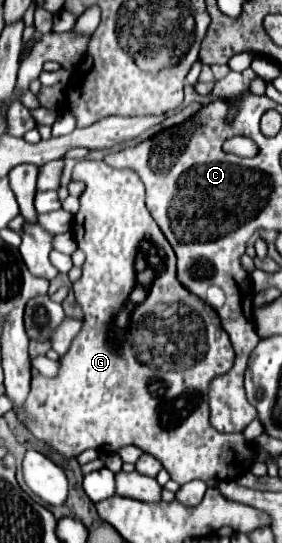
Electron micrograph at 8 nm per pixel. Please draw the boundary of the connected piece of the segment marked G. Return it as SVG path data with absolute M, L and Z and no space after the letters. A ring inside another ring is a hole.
M80 160L71 175L71 181L81 181L86 184L86 188L90 188L92 194L82 194L80 196L80 210L78 214L74 216L74 236L76 236L76 242L78 242L78 248L84 250L86 254L86 262L84 262L84 268L82 268L82 278L78 282L74 282L72 290L74 290L74 296L76 296L76 302L80 304L82 312L84 312L84 324L82 324L82 330L78 332L78 336L72 340L68 352L64 356L60 356L58 360L58 374L54 378L48 378L48 376L34 376L32 378L32 390L30 390L30 396L26 400L26 412L30 414L32 418L32 424L28 426L28 430L48 442L54 450L58 450L60 454L64 456L78 456L80 452L88 450L88 448L94 448L98 452L118 452L122 446L126 444L134 444L138 446L142 452L148 452L152 454L156 460L162 462L164 470L170 474L170 478L174 482L178 482L180 486L190 482L190 480L210 480L210 478L216 478L216 480L236 480L238 476L246 474L254 462L254 444L246 444L244 436L242 434L232 434L232 436L226 436L226 434L220 434L216 432L210 422L208 422L208 382L214 378L214 376L220 376L220 374L226 374L232 364L234 364L234 350L232 350L232 344L228 340L228 334L224 332L224 328L220 326L220 318L216 314L214 308L210 308L206 302L202 302L198 296L190 294L176 278L176 254L172 250L172 246L168 244L168 240L164 238L162 230L158 228L158 224L154 222L152 214L146 210L145 204L145 187L142 186L142 180L138 178L138 174L134 174L134 170L118 170L120 166L122 168L130 166L124 166L126 160L116 160L116 166L108 166L102 160ZM142 256L142 270L138 270L138 264L136 264L136 258ZM142 272L150 272L150 276L154 276L154 280L150 282L148 290L146 290L146 300L142 304L132 304L130 302L130 294L132 290L138 286L138 276ZM172 320L176 320L176 338L168 338L170 334L164 332L160 336L158 330L160 330L160 324L164 326L164 330L172 330L168 328L172 324Z

